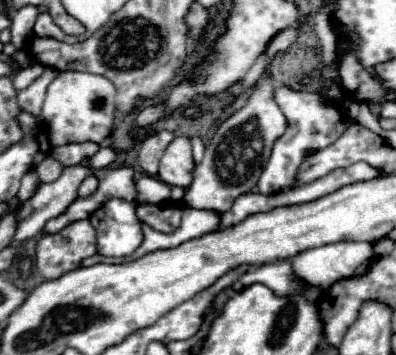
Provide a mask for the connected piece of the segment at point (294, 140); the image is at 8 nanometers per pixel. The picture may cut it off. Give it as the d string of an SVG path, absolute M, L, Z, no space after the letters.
M285 84L277 86L275 90L275 102L279 104L279 108L283 110L285 118L287 118L287 130L285 134L275 140L273 146L273 154L269 158L269 162L263 168L263 174L257 182L257 190L261 194L275 194L287 186L293 184L295 180L295 172L299 168L299 164L305 158L305 152L309 148L327 148L329 144L333 144L351 124L351 118L347 116L347 112L339 106L323 106L319 104L319 96L315 92L303 92L303 90L293 90Z

